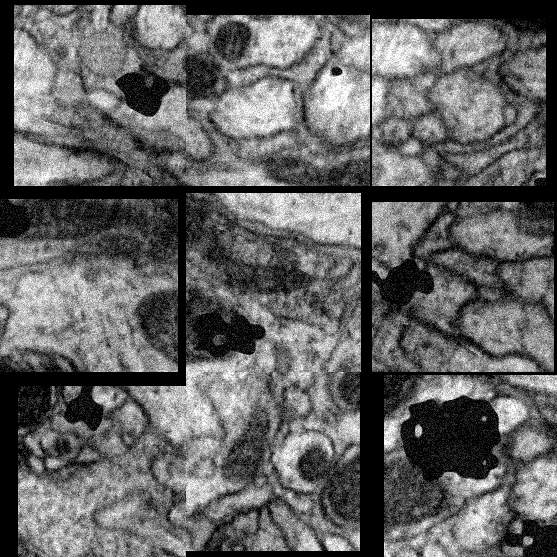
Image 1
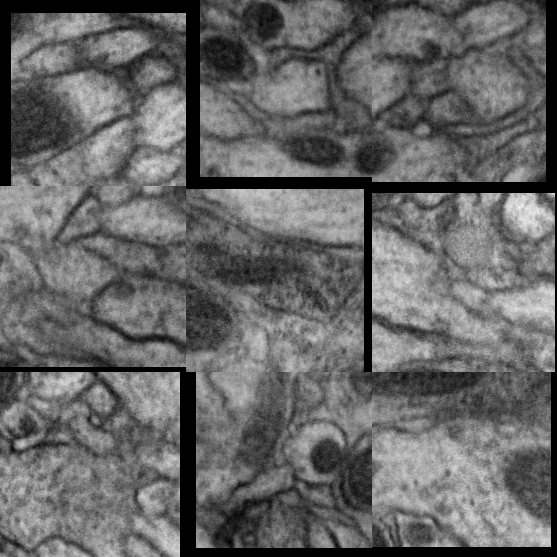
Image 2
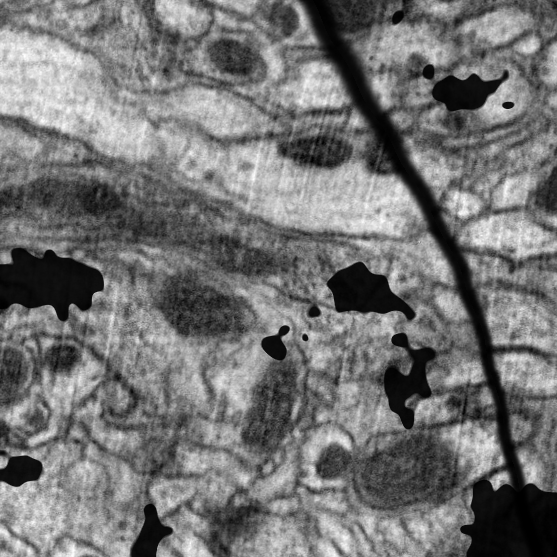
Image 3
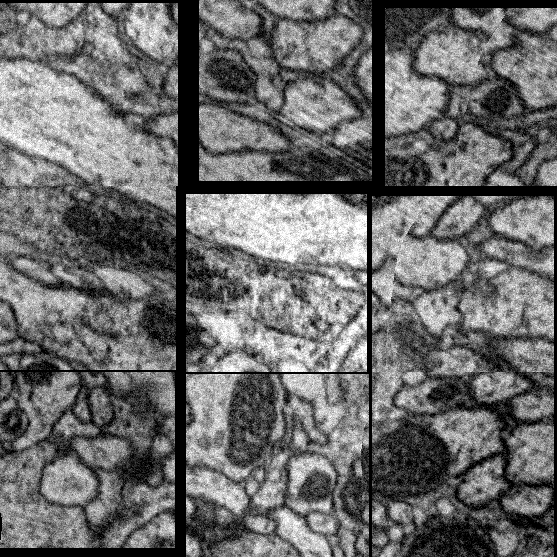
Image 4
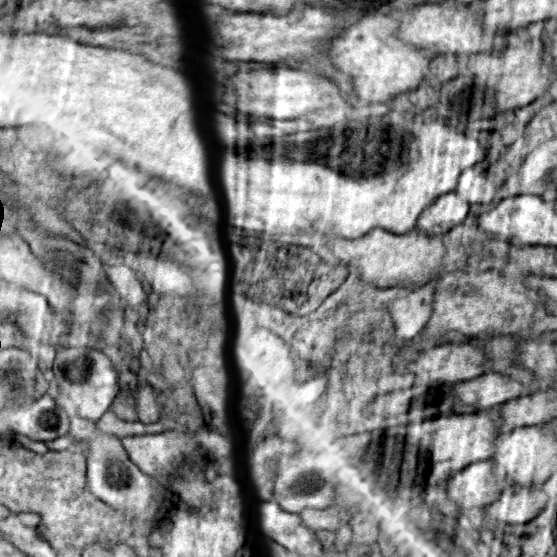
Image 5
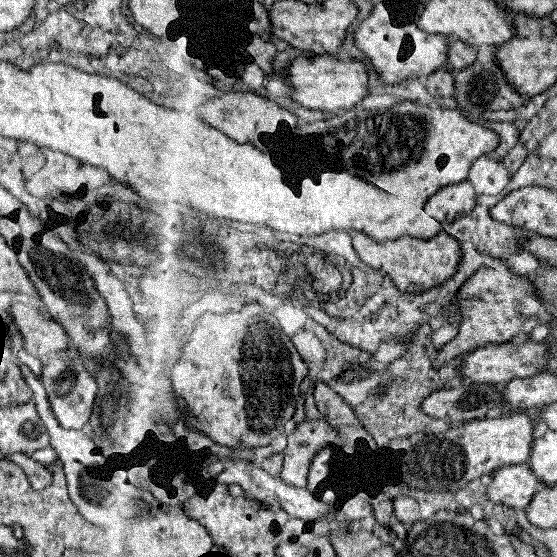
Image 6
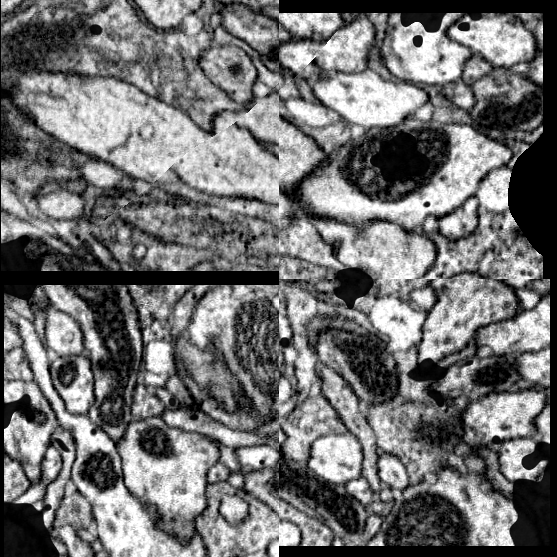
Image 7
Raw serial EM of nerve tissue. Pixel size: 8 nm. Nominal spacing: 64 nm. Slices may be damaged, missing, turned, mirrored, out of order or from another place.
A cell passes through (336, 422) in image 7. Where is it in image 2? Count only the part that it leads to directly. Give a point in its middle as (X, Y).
(265, 486)

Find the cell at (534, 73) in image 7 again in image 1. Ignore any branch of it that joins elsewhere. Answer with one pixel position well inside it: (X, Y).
(473, 110)

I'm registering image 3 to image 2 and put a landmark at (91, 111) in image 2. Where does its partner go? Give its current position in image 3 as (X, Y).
(468, 463)

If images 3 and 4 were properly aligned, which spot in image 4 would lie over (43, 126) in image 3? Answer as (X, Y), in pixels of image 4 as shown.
(21, 147)

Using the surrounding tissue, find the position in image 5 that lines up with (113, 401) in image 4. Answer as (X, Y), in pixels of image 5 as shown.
(155, 399)

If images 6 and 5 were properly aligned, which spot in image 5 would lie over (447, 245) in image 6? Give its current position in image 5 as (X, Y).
(419, 239)

